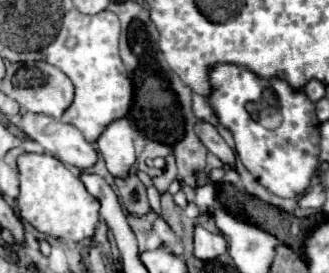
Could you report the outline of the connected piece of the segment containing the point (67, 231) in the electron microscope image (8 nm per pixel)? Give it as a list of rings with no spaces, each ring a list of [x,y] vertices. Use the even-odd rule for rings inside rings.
[[[23,153],[17,159],[21,193],[17,197],[19,215],[39,233],[71,239],[75,243],[91,239],[99,223],[99,201],[87,193],[85,185],[61,161],[45,153]]]

